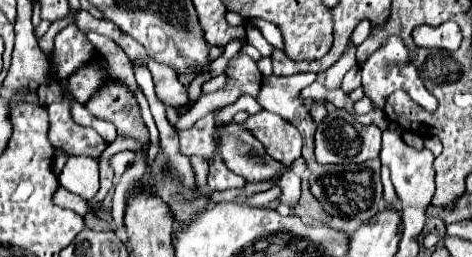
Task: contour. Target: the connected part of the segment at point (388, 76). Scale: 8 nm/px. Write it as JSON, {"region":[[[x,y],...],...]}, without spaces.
{"region":[[[388,38],[388,42],[364,62],[364,66],[362,66],[362,88],[364,88],[364,94],[372,100],[372,104],[380,110],[384,108],[388,94],[392,94],[398,88],[404,88],[408,94],[412,94],[412,98],[418,104],[422,104],[426,110],[436,108],[436,98],[424,88],[422,80],[418,78],[418,72],[408,58],[408,48],[404,46],[402,38]]]}

